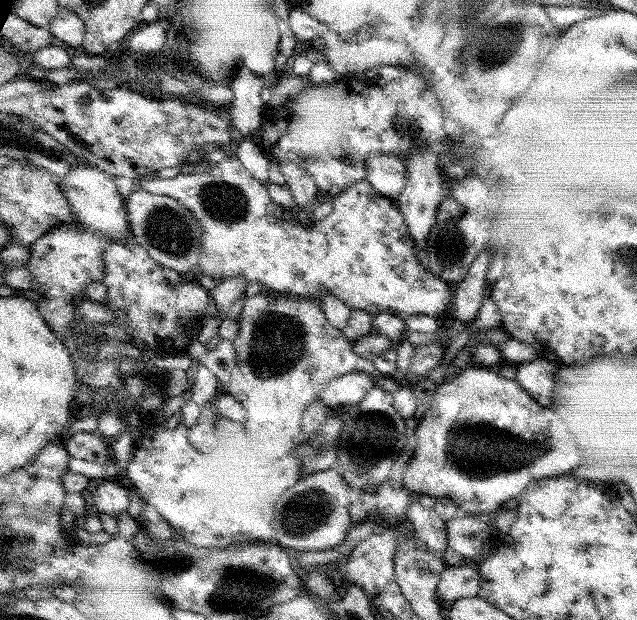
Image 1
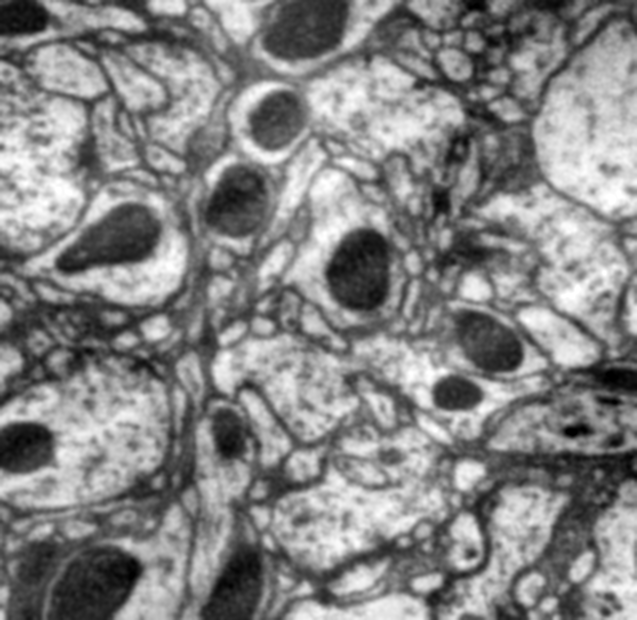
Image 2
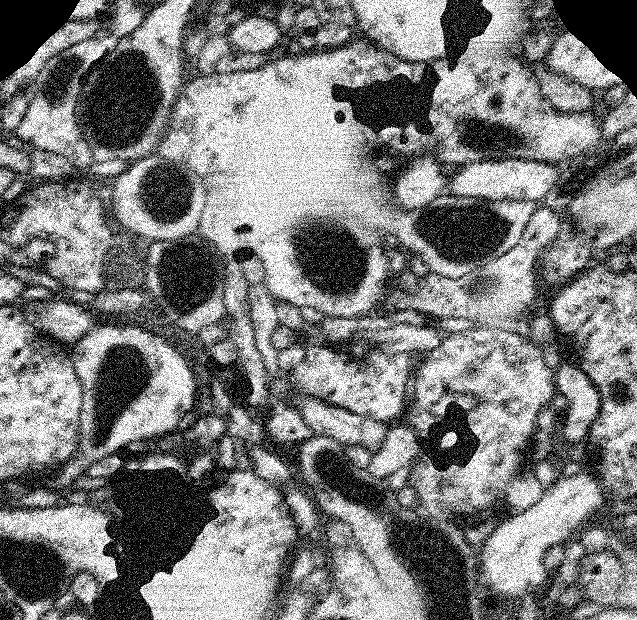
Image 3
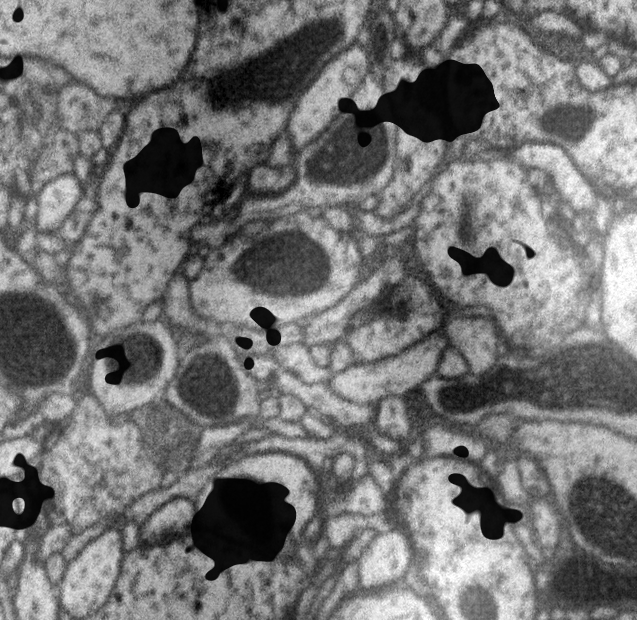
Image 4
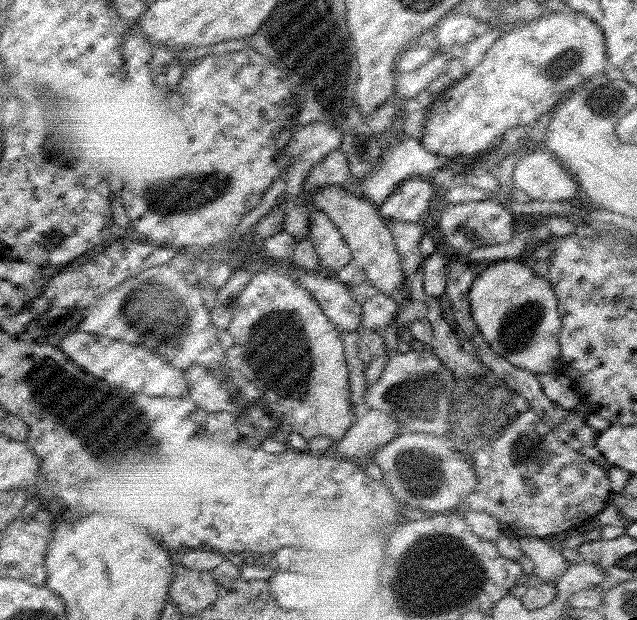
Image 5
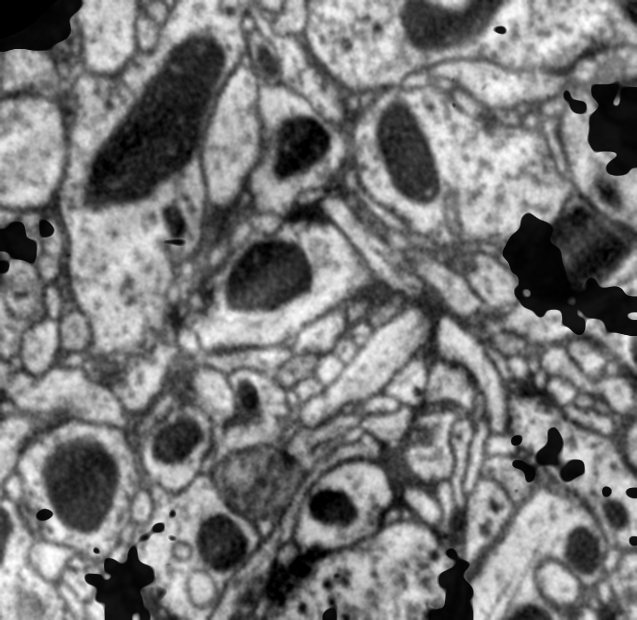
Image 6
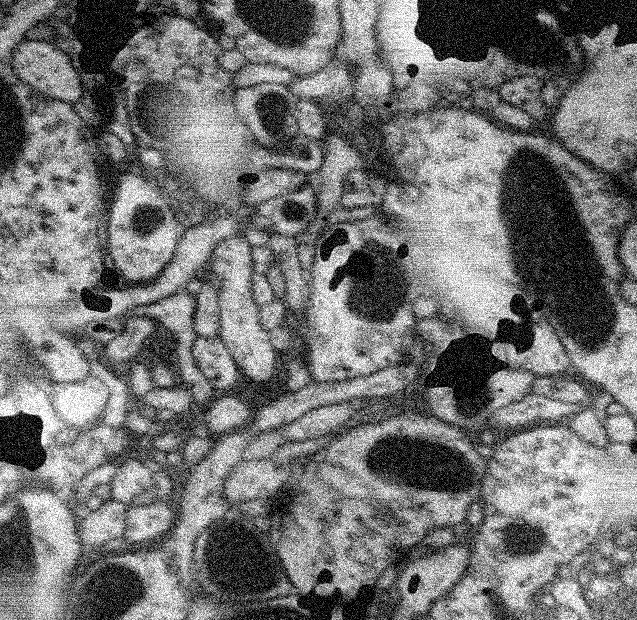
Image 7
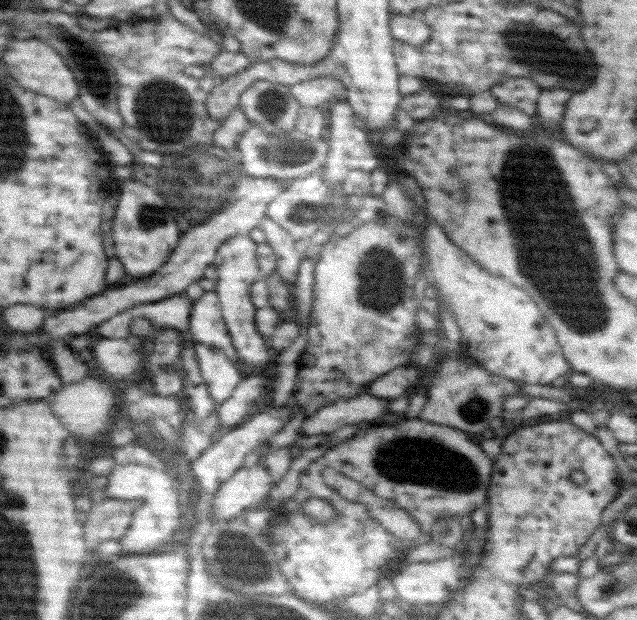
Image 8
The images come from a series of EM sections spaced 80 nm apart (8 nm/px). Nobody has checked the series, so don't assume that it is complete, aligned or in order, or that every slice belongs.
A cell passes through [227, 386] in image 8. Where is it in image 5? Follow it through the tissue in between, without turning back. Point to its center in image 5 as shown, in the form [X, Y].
[406, 237]

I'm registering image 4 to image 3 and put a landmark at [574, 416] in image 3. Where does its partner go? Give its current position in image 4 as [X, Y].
[559, 175]

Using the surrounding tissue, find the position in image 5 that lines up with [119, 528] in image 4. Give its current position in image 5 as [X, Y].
[585, 438]

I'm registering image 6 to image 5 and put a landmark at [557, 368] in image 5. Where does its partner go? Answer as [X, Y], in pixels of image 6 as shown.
[305, 555]

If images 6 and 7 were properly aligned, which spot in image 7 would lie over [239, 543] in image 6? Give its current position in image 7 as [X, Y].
[155, 126]

